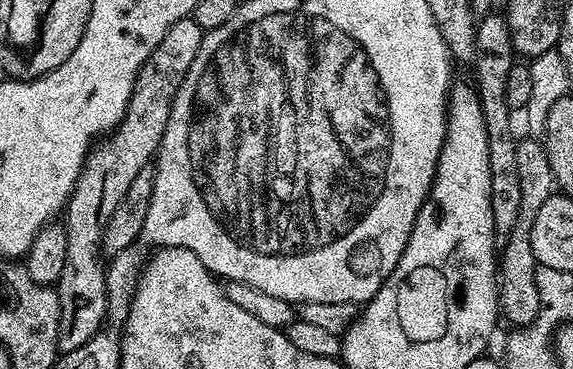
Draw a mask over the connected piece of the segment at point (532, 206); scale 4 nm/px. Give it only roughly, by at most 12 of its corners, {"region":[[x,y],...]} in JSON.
{"region":[[519,141],[520,214],[496,262],[498,309],[517,328],[543,309],[532,220],[555,193],[541,141]]}

